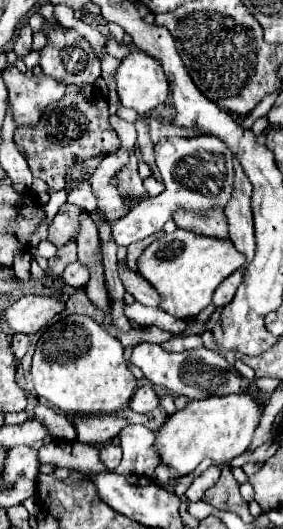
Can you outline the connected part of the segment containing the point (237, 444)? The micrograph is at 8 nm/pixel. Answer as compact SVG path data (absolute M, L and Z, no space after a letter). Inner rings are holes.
M249 393L189 401L183 411L177 411L165 421L157 433L155 447L161 459L183 475L195 471L203 459L211 459L215 465L221 465L247 451L261 415L263 405Z

